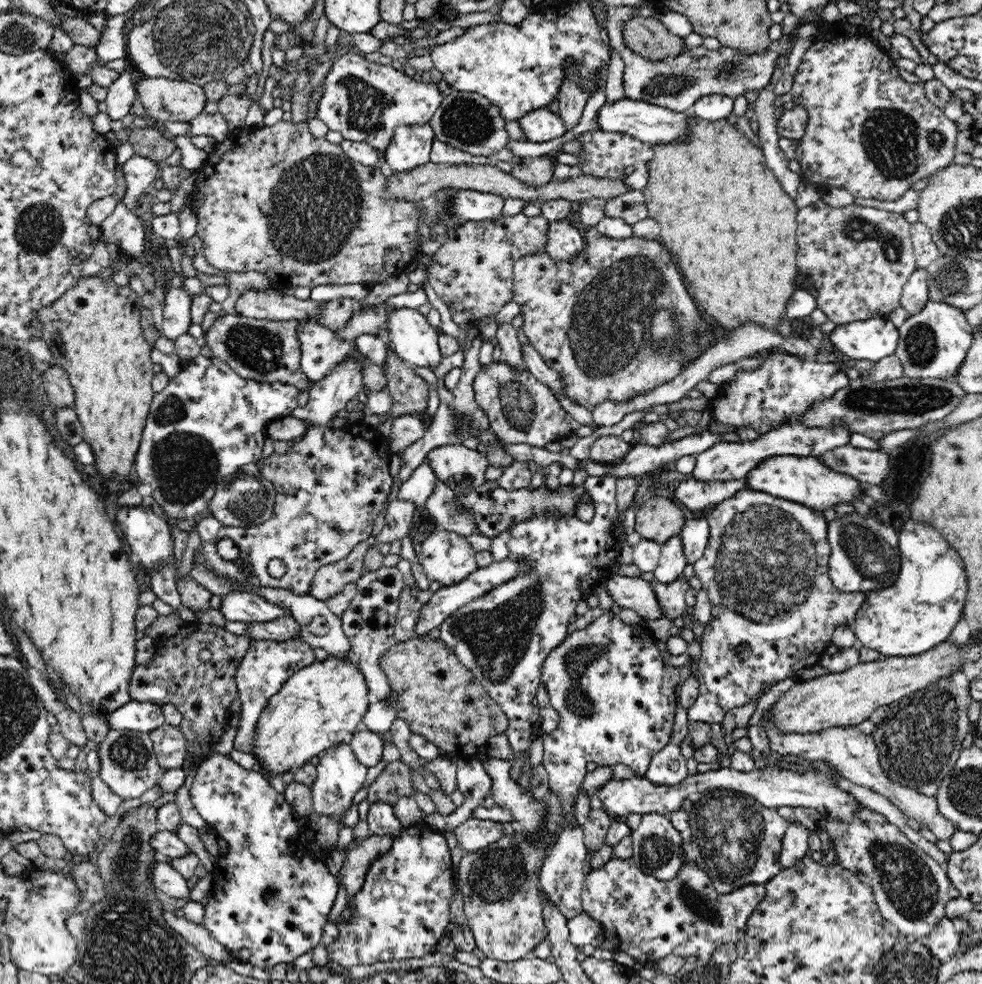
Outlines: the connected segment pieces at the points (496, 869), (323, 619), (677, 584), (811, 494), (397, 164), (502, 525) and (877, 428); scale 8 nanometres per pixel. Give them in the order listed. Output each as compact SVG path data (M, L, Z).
M598 765L593 771L587 772L578 788L572 810L563 809L563 798L548 788L542 801L546 812L542 816L543 828L540 837L530 837L530 833L514 832L511 835L504 835L500 840L488 844L486 848L476 852L467 853L461 858L456 871L459 872L459 889L464 899L464 914L466 915L468 926L471 928L472 936L476 946L482 950L486 957L504 962L512 962L522 958L528 958L534 946L538 946L540 941L547 938L548 929L543 921L543 902L541 899L541 890L538 874L545 856L550 848L554 846L559 832L566 828L571 820L575 818L575 804L577 796L584 793L586 797L597 795L600 787L603 787L609 780L613 779L612 767Z
M253 587L248 592L286 610L289 616L298 622L301 637L313 648L324 648L329 656L339 656L340 658L351 652L351 644L344 633L341 618L334 615L324 601L310 595L298 595L293 591L278 588Z
M682 574L670 583L655 581L653 583L656 599L664 609L664 618L671 622L675 618L688 618L689 609L685 602L689 589L689 580Z
M768 456L756 464L744 478L745 488L765 492L778 498L792 500L804 506L822 511L838 502L850 502L852 498L863 498L861 482L838 472L832 471L814 456Z
M429 123L424 126L396 128L390 145L384 152L383 162L390 172L401 173L430 162L432 140L435 138Z
M484 481L472 492L457 494L457 499L459 504L466 506L467 516L471 517L475 522L477 532L493 539L500 532L508 529L510 524L518 524L522 520L528 520L530 516L540 514L542 510L574 516L576 514L574 500L578 496L585 496L586 500L588 500L588 493L586 493L586 489L582 485L576 486L576 488L570 487L570 485L564 486L559 491L552 491L552 489L546 488L532 489L532 487L508 491L498 486L496 481Z
M902 375L894 380L870 380L860 377L840 388L828 398L814 400L800 416L788 416L780 425L800 423L808 428L844 427L864 434L872 440L895 430L914 429L926 422L936 422L954 410L966 391L950 376L944 378L910 378Z

